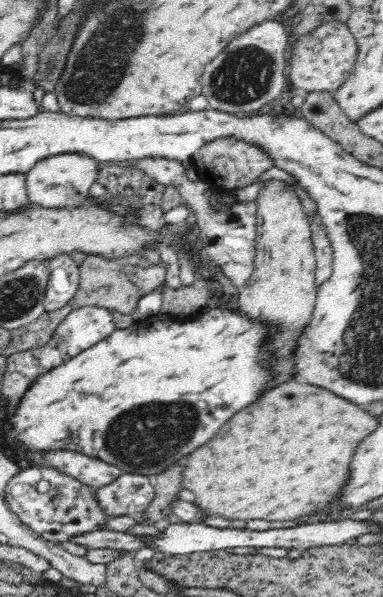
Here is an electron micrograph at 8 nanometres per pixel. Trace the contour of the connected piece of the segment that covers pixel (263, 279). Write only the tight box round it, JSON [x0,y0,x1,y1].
[235,180,317,386]

